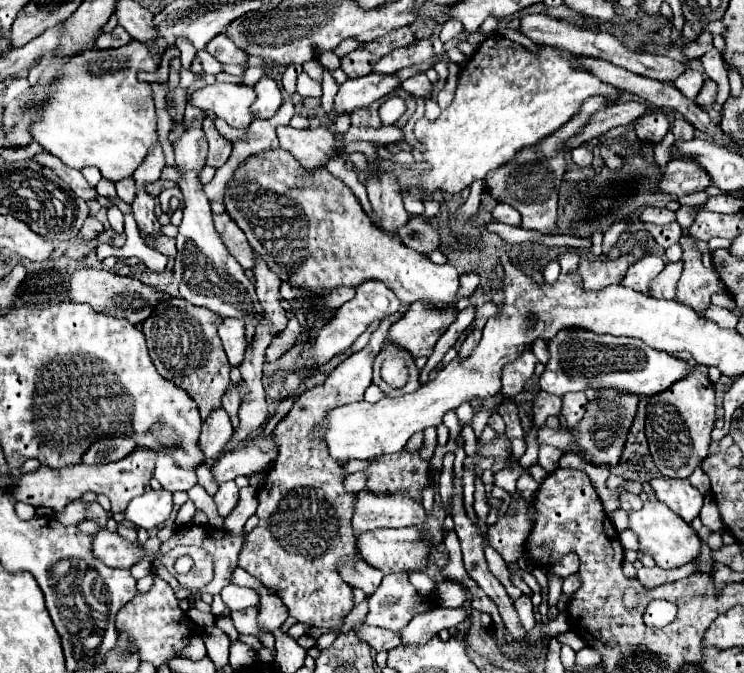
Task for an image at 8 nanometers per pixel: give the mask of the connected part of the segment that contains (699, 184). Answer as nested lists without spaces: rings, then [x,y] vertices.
[[[672,159],[658,183],[662,193],[670,193],[674,197],[698,193],[710,185],[712,185],[712,179],[708,171],[702,165],[686,159]]]

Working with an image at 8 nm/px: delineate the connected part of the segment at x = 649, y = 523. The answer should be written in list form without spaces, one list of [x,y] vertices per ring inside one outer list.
[[[646,501],[642,511],[628,511],[630,517],[630,527],[638,539],[640,539],[640,551],[642,553],[650,553],[656,561],[656,565],[664,567],[664,569],[674,569],[674,567],[682,567],[686,563],[692,563],[694,559],[700,557],[702,551],[702,541],[696,535],[696,531],[674,511],[670,511],[664,503],[660,501]]]

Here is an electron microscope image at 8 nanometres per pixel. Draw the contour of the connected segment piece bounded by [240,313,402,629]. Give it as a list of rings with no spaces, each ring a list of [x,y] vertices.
[[[394,313],[394,315],[386,317],[380,323],[380,327],[372,333],[368,347],[364,347],[350,359],[342,361],[332,371],[332,375],[328,375],[328,379],[322,385],[316,385],[316,387],[304,391],[296,399],[288,417],[284,421],[280,421],[278,427],[274,429],[274,439],[280,445],[280,453],[278,453],[278,459],[276,459],[272,471],[268,473],[260,493],[258,493],[260,505],[258,505],[256,515],[260,517],[260,523],[252,533],[248,533],[246,547],[240,553],[240,567],[244,571],[248,571],[250,575],[254,575],[256,579],[260,579],[268,589],[278,591],[280,597],[284,599],[290,615],[296,617],[300,623],[308,623],[312,627],[338,629],[338,627],[342,627],[346,615],[350,615],[350,611],[354,609],[352,587],[342,581],[342,577],[336,571],[336,563],[346,555],[356,555],[356,539],[352,533],[350,519],[354,515],[354,499],[358,497],[358,493],[350,493],[344,489],[344,479],[348,477],[348,473],[344,473],[342,467],[346,465],[346,461],[332,459],[330,453],[326,451],[326,441],[322,439],[322,435],[314,435],[314,431],[318,431],[318,429],[324,431],[322,423],[326,423],[326,411],[330,411],[334,407],[342,407],[346,403],[364,401],[364,391],[372,383],[374,357],[378,355],[380,345],[386,339],[388,327],[392,323],[396,323],[400,317],[402,317],[402,313]]]

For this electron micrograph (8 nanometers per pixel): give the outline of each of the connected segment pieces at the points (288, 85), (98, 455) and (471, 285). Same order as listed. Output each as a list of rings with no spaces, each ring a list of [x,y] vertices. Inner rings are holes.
[[[293,64],[286,67],[282,77],[282,85],[291,98],[296,93],[297,75],[303,71],[301,65]]]
[[[98,439],[98,443],[92,443],[86,451],[86,455],[82,455],[80,463],[86,465],[102,465],[102,463],[112,463],[112,461],[120,461],[126,455],[130,455],[130,451],[134,451],[136,443],[134,439]]]
[[[470,271],[460,275],[460,287],[458,287],[458,299],[462,297],[472,297],[474,291],[480,287],[480,275]]]

